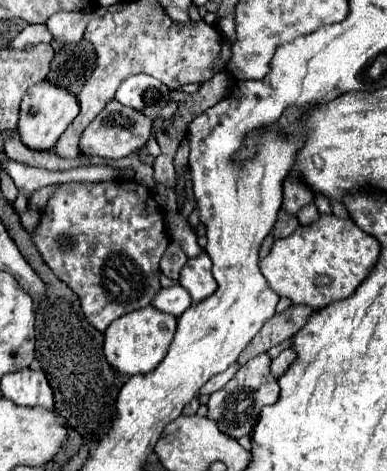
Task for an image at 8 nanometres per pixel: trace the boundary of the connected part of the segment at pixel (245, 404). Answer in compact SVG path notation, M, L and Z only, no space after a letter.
M264 353L264 355L258 355L254 357L252 361L248 361L244 367L238 369L238 373L216 393L210 395L210 401L208 401L208 417L210 419L216 419L220 431L232 439L240 439L242 435L250 435L256 421L258 421L258 415L260 415L260 409L264 405L272 405L276 399L278 399L278 383L276 383L276 377L270 375L270 357Z

